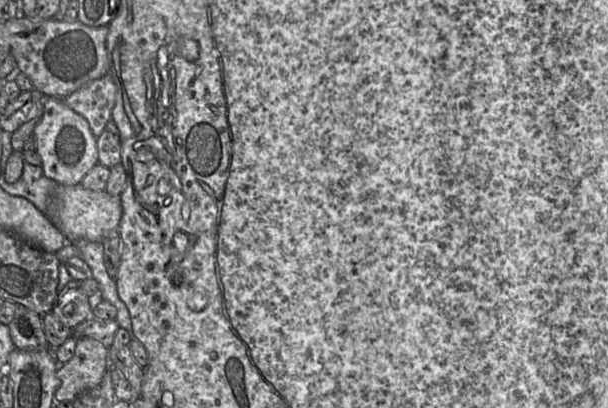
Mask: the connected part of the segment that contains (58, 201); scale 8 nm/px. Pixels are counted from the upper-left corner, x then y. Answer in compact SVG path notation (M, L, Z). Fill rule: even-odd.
M77 184L73 186L58 185L49 198L44 213L57 227L68 242L85 239L101 243L112 231L118 231L122 217L122 205L119 196L112 196L104 191L93 191Z

